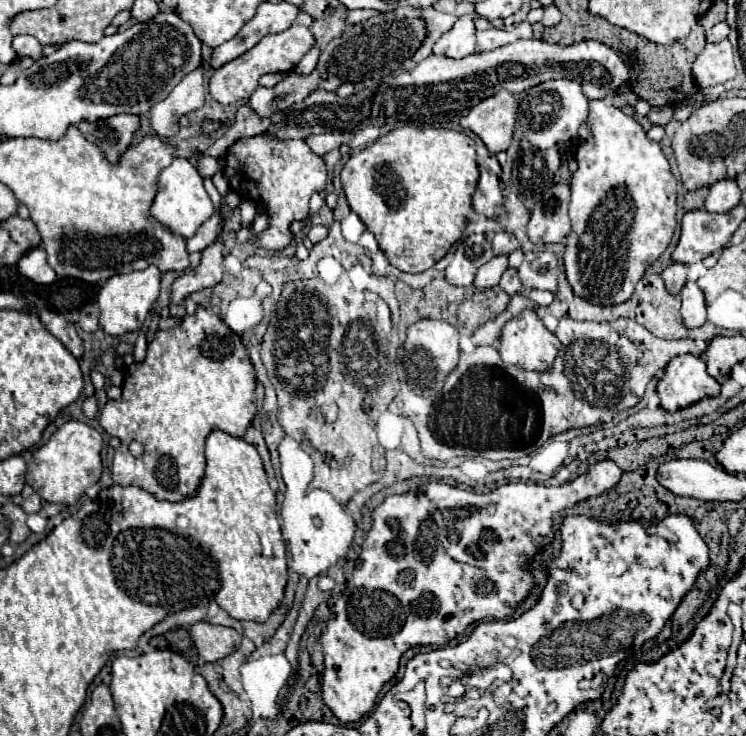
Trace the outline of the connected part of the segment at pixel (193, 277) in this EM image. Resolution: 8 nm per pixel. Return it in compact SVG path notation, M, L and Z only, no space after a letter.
M214 242L202 252L202 260L194 270L186 270L176 282L172 284L170 300L172 304L182 304L192 292L210 288L222 280L222 244Z

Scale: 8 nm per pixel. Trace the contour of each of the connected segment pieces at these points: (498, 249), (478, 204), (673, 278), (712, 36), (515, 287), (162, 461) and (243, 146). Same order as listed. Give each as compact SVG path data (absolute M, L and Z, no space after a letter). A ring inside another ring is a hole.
M498 232L498 234L492 236L492 252L494 252L494 256L510 254L510 252L514 252L518 246L520 246L518 240L516 240L512 234L508 234L508 232Z
M480 168L480 180L478 180L478 188L472 196L472 206L478 214L492 218L494 216L494 206L502 204L502 188L498 184L498 178L492 176L488 170Z
M670 264L668 268L664 268L662 272L662 280L666 284L666 290L676 296L682 286L686 284L686 274L688 274L688 266L686 264Z
M718 22L718 24L714 26L714 30L708 34L708 42L718 42L718 40L724 40L724 38L728 36L728 32L730 32L728 22Z
M508 268L508 270L502 274L500 288L502 288L506 294L510 294L510 296L514 296L514 294L518 294L518 292L522 290L522 284L520 284L520 280L518 280L518 276L516 276L516 270Z
M198 306L196 314L188 314L168 332L158 330L148 346L146 360L132 364L124 370L122 400L108 400L102 410L100 424L110 434L120 438L120 448L114 454L112 478L118 486L138 486L152 494L156 500L180 502L198 492L204 478L204 442L210 432L222 430L242 438L256 414L256 374L246 348L238 334L234 334L214 312ZM136 440L144 446L144 454L134 458L128 452L130 442Z
M268 134L238 138L226 152L224 172L234 192L266 208L270 224L254 238L254 246L266 250L282 250L294 242L290 224L308 216L310 196L322 192L328 180L324 160L314 154L304 140L280 140Z

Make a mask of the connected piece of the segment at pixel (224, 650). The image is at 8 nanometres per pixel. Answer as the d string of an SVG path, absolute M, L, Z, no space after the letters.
M208 622L194 624L190 628L190 636L194 640L198 654L206 662L218 662L230 656L240 646L240 640L242 640L242 636L234 628L214 626Z

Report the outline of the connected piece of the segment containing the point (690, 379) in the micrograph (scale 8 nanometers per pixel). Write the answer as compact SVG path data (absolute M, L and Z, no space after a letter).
M692 354L672 358L658 382L660 404L668 412L688 408L702 398L718 394L720 384L706 372L704 360Z

